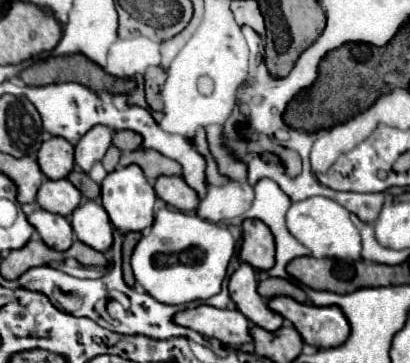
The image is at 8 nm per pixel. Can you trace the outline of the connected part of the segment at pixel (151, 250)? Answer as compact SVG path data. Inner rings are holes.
M162 207L156 211L152 227L134 247L132 271L146 293L160 303L184 305L190 301L206 301L220 293L234 249L236 241L228 227L204 221L194 213ZM164 239L168 239L170 245L164 245Z

